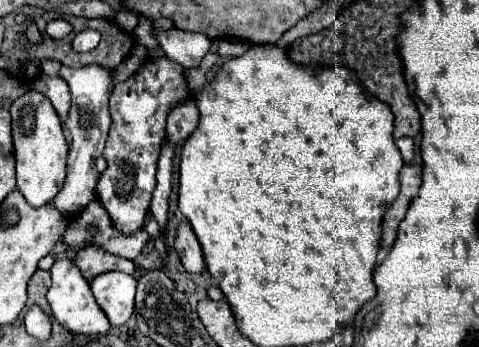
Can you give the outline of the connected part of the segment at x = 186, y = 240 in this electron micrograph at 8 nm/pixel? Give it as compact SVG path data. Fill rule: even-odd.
M182 220L176 230L176 252L188 272L202 272L206 268L200 242L196 240L194 230L186 220Z

